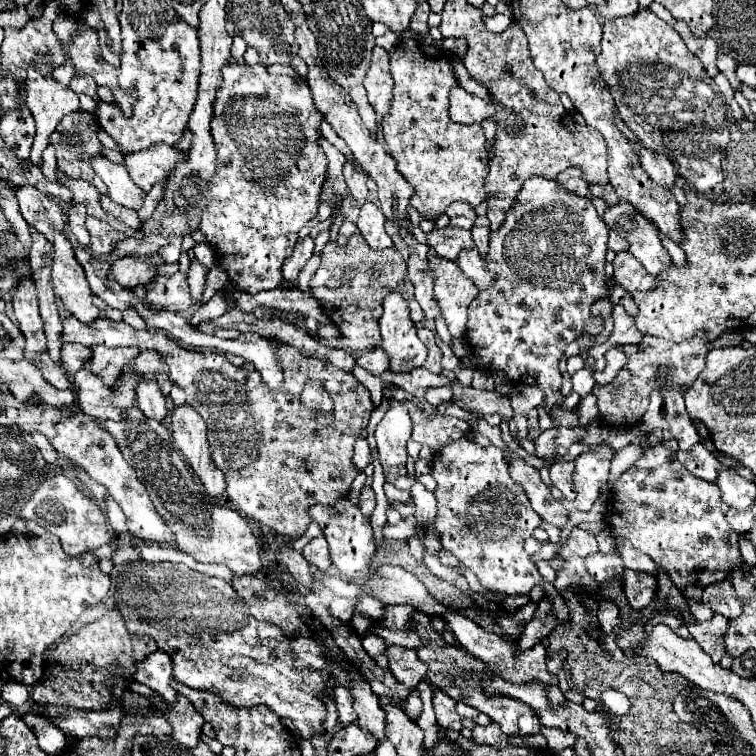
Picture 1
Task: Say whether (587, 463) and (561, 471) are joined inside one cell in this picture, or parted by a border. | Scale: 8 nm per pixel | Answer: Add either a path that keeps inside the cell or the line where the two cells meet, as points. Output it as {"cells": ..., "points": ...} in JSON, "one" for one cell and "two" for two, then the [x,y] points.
{"cells":"two","points":[[564,498],[566,499],[566,501],[573,501],[577,497],[576,485],[573,481],[573,475],[575,472],[575,464],[573,462]]}

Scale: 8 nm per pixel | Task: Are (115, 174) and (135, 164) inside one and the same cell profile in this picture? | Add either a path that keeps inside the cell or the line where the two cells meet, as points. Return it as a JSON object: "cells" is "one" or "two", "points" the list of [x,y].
{"cells":"two","points":[[123,164],[124,168],[126,169],[126,172],[130,175],[131,181],[134,182],[134,184],[143,193],[145,193]]}

